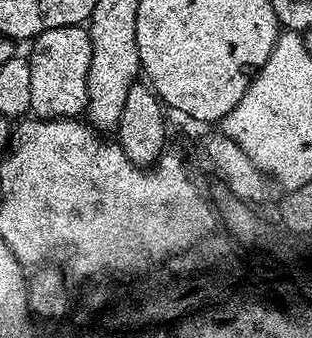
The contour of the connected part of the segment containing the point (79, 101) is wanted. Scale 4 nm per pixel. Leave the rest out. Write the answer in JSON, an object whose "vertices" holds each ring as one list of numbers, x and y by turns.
{"vertices":[[85,26,56,27,42,31,32,40,34,48,28,52,32,69,32,101,30,111,39,119,65,119,78,117,85,112,88,87,88,69,92,61,92,41]]}

